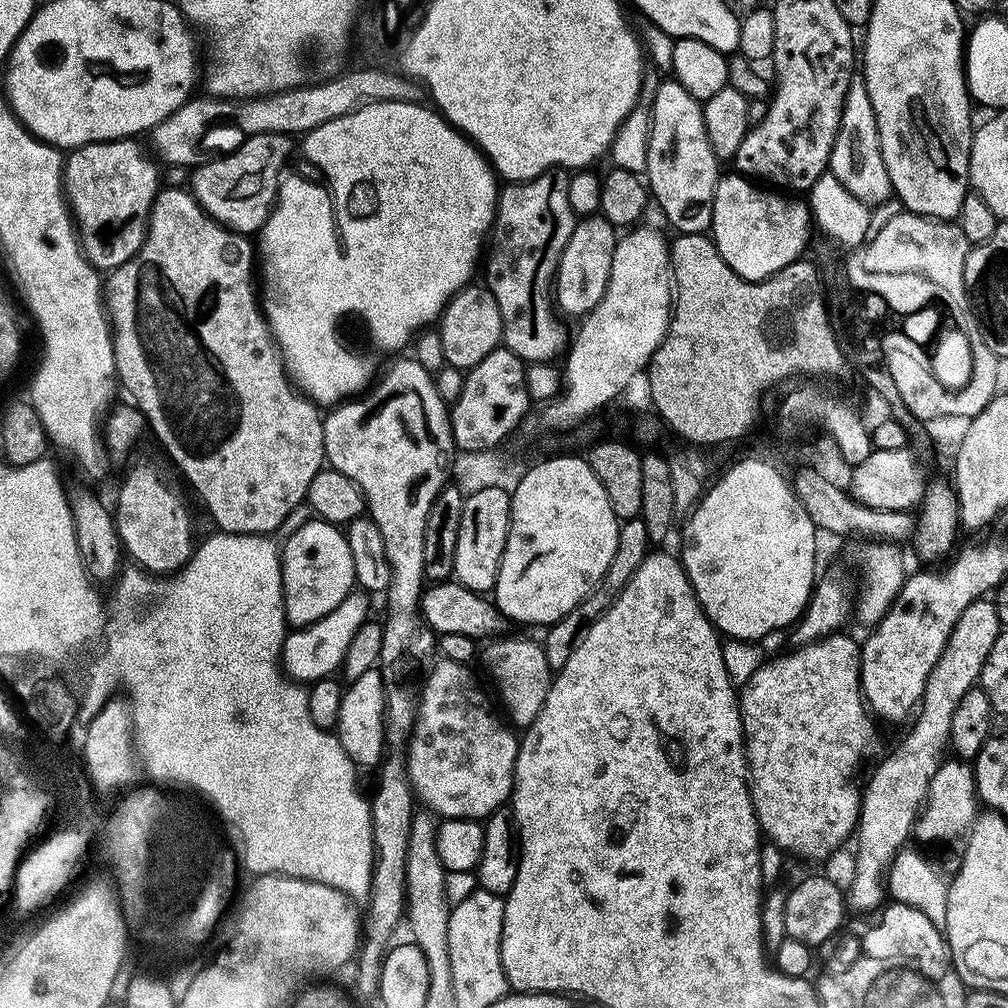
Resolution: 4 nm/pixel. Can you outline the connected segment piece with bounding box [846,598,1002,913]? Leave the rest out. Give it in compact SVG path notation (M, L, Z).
M981 598L972 603L962 614L958 626L955 627L954 634L943 652L938 666L930 674L928 685L924 691L922 707L915 717L916 725L912 728L912 733L893 750L892 756L888 756L881 762L876 773L872 776L868 788L863 789L862 803L860 806L860 823L858 825L858 840L860 836L860 853L856 856L856 873L852 876L852 885L846 888L846 903L853 913L872 912L883 909L886 901L886 877L889 875L889 868L895 862L897 856L909 847L908 839L913 839L913 828L916 821L924 811L928 800L928 792L934 776L945 759L945 752L949 749L952 739L952 723L954 722L954 710L962 702L962 698L967 692L972 691L981 683L986 662L989 660L990 651L994 648L1002 631L1000 615L993 601Z

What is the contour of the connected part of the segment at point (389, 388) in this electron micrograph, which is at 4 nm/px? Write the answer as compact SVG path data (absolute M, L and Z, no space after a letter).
M404 358L393 359L396 361L385 370L381 380L379 377L378 383L367 395L333 407L329 411L332 413L324 416L324 454L327 463L331 471L340 472L360 487L370 519L385 539L385 550L392 569L392 581L389 582L386 593L388 622L383 625L384 641L378 663L384 678L386 740L389 745L409 743L416 727L418 693L426 672L424 663L438 652L438 637L425 622L422 611L422 597L426 591L424 555L427 520L440 493L446 488L444 467L447 469L453 463L457 451L456 439L452 433L450 404L449 401L444 401L434 376L417 359L400 359Z

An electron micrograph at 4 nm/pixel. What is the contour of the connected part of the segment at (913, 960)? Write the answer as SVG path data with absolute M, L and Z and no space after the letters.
M894 902L881 915L880 922L867 932L861 954L852 962L855 968L868 964L868 960L892 960L892 964L900 964L900 980L908 980L908 972L916 972L920 980L928 980L928 976L940 976L944 972L944 960L948 964L953 962L947 937L918 909Z

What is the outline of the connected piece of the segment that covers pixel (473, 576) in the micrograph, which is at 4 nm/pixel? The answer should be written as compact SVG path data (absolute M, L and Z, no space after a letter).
M494 488L469 495L464 502L453 570L455 583L488 594L495 589L508 535L512 529L512 498L506 490Z

